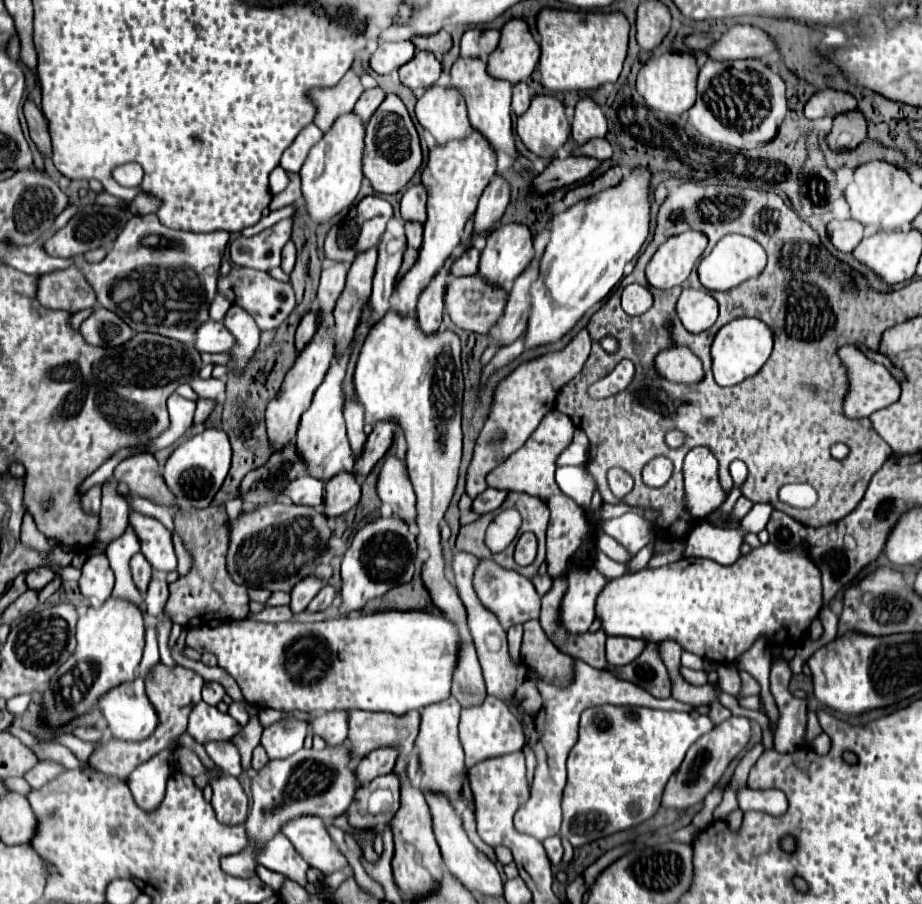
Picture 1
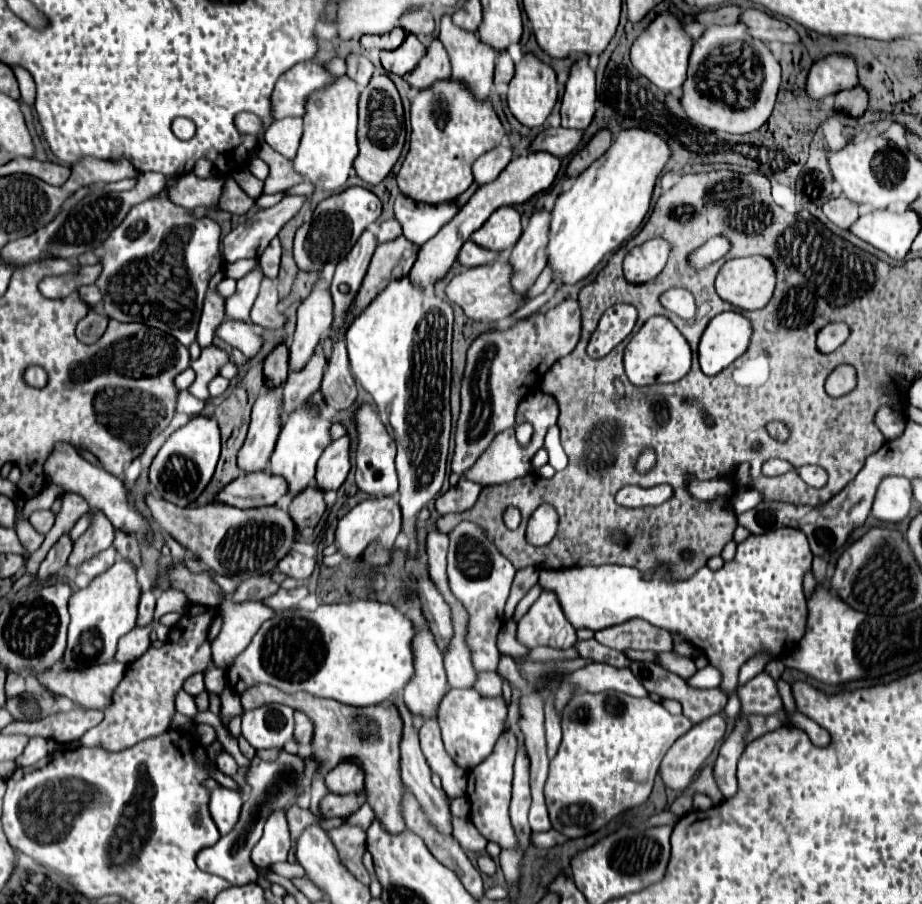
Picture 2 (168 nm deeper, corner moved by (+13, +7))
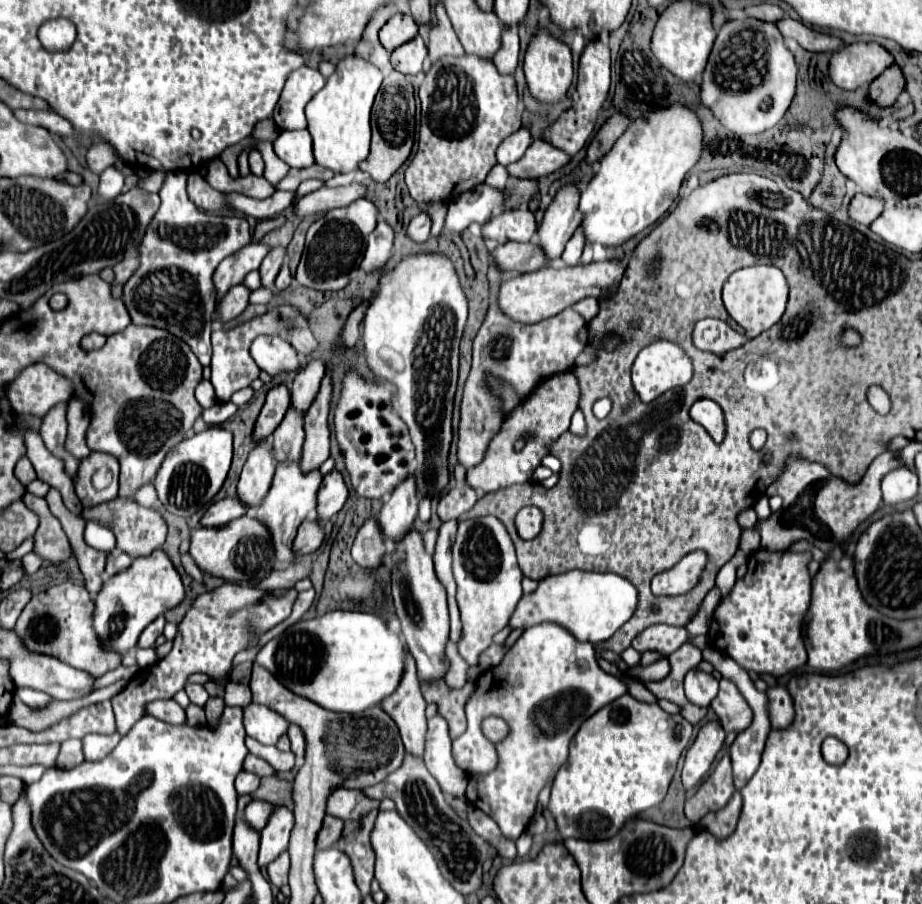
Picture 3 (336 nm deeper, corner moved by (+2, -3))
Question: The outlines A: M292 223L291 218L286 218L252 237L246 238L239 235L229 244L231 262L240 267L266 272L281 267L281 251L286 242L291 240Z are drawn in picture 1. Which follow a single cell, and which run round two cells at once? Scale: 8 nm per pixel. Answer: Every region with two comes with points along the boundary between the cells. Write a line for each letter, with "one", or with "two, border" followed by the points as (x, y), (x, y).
A: one

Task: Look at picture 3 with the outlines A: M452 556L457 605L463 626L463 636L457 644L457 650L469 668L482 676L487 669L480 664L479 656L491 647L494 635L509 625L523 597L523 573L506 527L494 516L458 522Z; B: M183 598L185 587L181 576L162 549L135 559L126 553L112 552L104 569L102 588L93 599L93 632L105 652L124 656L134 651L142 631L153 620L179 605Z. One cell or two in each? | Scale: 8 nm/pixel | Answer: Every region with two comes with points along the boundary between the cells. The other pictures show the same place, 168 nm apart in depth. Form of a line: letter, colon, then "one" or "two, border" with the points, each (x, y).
A: one
B: two, border (133, 559), (126, 569), (103, 581)

